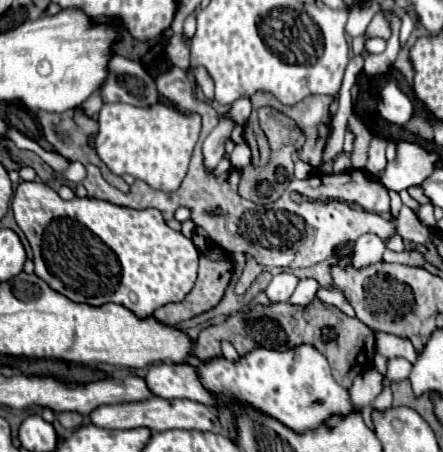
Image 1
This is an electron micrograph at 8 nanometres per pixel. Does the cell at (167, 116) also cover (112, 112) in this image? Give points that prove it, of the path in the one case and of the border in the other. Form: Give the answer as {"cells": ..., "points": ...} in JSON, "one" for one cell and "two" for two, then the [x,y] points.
{"cells":"one","points":[[115,110]]}

